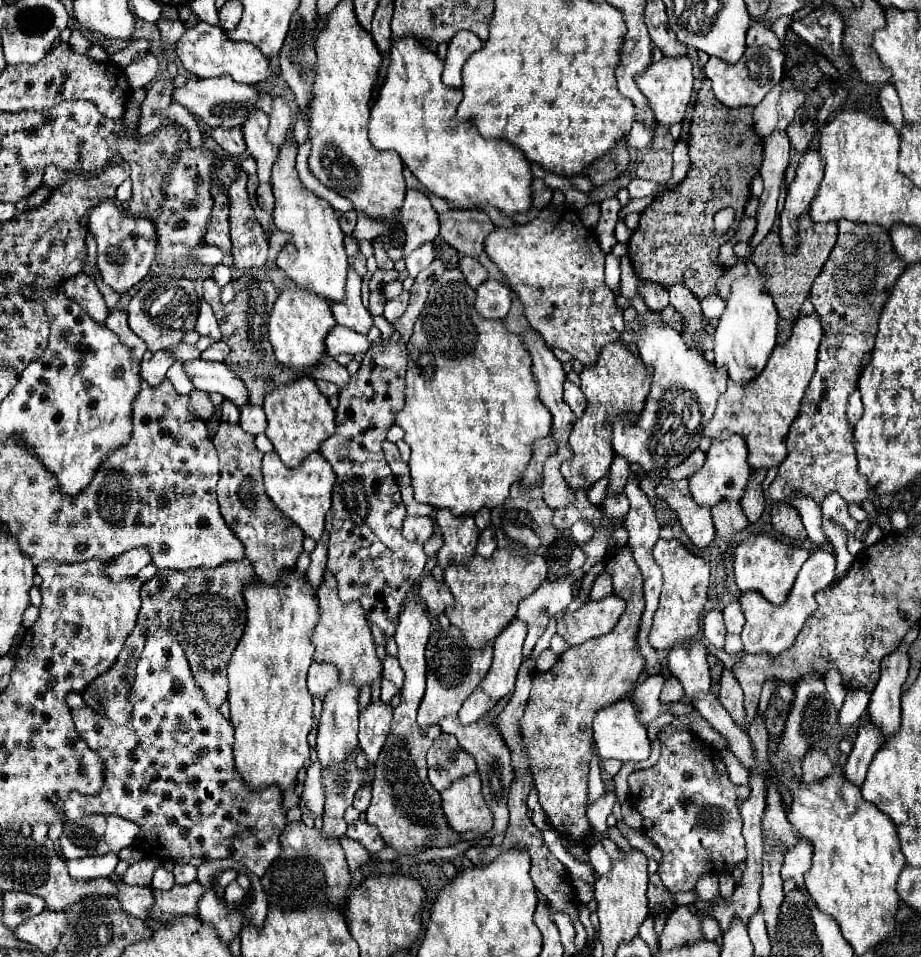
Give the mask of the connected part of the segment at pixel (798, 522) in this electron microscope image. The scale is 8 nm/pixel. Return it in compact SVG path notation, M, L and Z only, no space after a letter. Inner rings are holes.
M784 502L774 504L774 508L772 508L772 524L774 524L774 528L778 532L782 532L782 534L786 534L790 538L796 538L796 540L806 540L808 538L800 514L790 504L784 504Z

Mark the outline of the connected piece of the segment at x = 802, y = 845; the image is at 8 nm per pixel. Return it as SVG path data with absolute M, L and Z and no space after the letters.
M798 842L792 846L782 864L782 878L792 878L798 886L804 884L804 872L812 864L812 846L808 842Z

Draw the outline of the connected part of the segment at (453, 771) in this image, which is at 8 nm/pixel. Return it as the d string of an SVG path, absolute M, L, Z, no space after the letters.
M440 734L428 750L428 780L434 790L442 792L452 780L476 772L474 758L462 750L452 734Z

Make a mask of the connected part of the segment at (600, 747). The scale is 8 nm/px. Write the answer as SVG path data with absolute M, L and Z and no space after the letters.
M628 698L618 700L596 712L594 718L594 744L602 760L622 760L622 762L640 762L650 756L650 742L646 736L646 728L636 718L636 708Z

